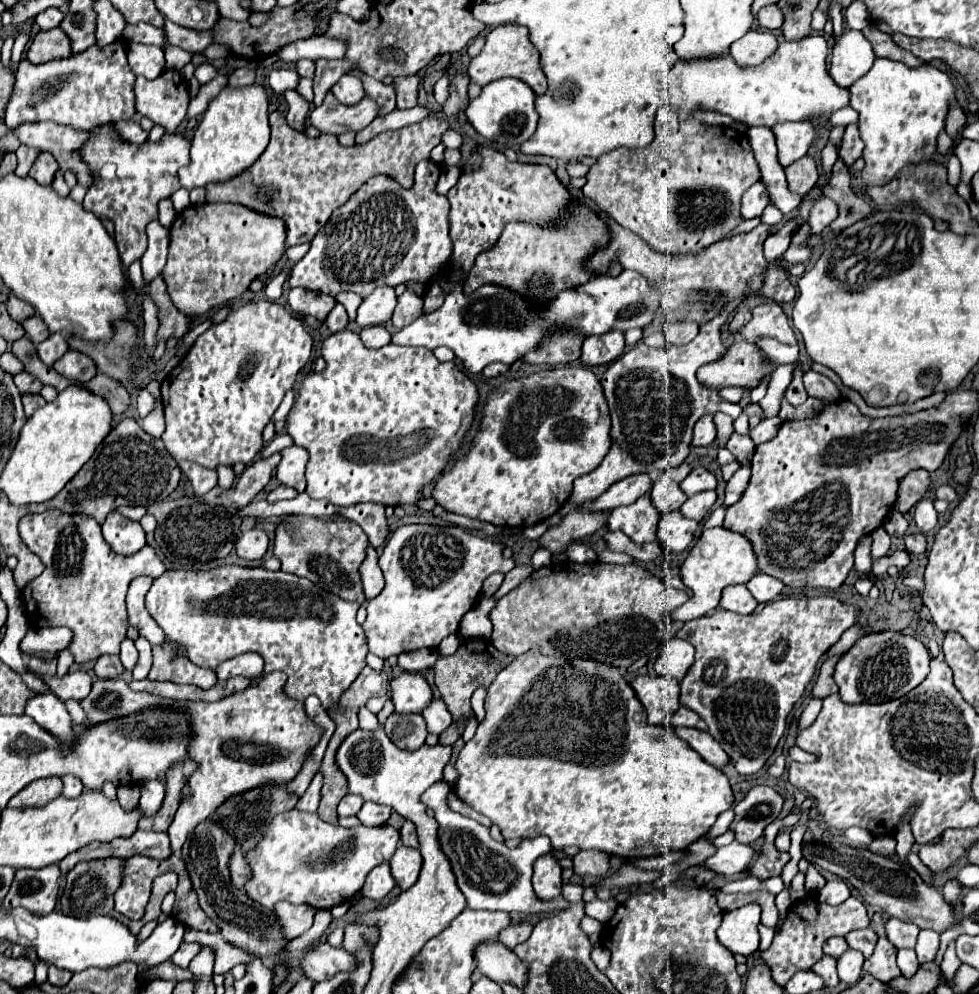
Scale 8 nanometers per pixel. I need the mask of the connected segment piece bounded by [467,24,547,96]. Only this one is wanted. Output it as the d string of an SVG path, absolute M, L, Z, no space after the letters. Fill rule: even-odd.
M503 24L503 26L493 28L487 34L487 42L485 42L483 50L471 60L467 72L469 72L471 80L481 86L489 84L493 80L511 76L511 78L517 78L517 80L523 80L525 84L529 84L537 96L545 94L545 90L547 90L547 78L545 78L545 72L541 70L539 52L529 42L529 32L525 30L525 26L519 26L519 24Z

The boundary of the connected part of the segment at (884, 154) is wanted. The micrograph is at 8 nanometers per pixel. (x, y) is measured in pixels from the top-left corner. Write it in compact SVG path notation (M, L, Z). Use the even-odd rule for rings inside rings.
M879 58L873 62L871 70L865 76L861 76L853 86L849 86L849 98L851 108L859 114L859 132L865 142L865 168L859 178L863 184L885 184L907 162L921 162L935 154L937 134L945 130L945 116L949 110L949 102L955 98L955 88L945 72L929 64L923 64L919 68L907 68L903 62Z

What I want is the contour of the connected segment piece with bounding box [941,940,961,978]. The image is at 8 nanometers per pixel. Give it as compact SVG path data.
M951 940L949 946L947 946L947 950L945 950L943 962L941 962L941 970L943 970L945 976L953 978L959 966L961 966L961 962L959 962L959 958L957 958L957 954L955 954L955 940Z

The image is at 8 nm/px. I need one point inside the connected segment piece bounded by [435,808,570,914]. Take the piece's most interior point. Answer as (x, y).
(493, 877)

